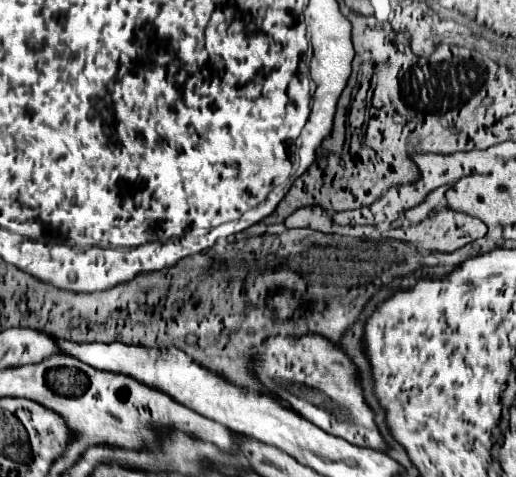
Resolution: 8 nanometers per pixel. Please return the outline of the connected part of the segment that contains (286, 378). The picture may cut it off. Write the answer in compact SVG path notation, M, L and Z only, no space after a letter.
M277 335L267 339L265 349L257 357L257 379L281 399L289 401L293 409L319 425L323 431L343 437L345 441L385 451L387 443L375 423L375 411L367 405L359 383L359 369L347 353L337 349L321 335L305 335L291 339Z

